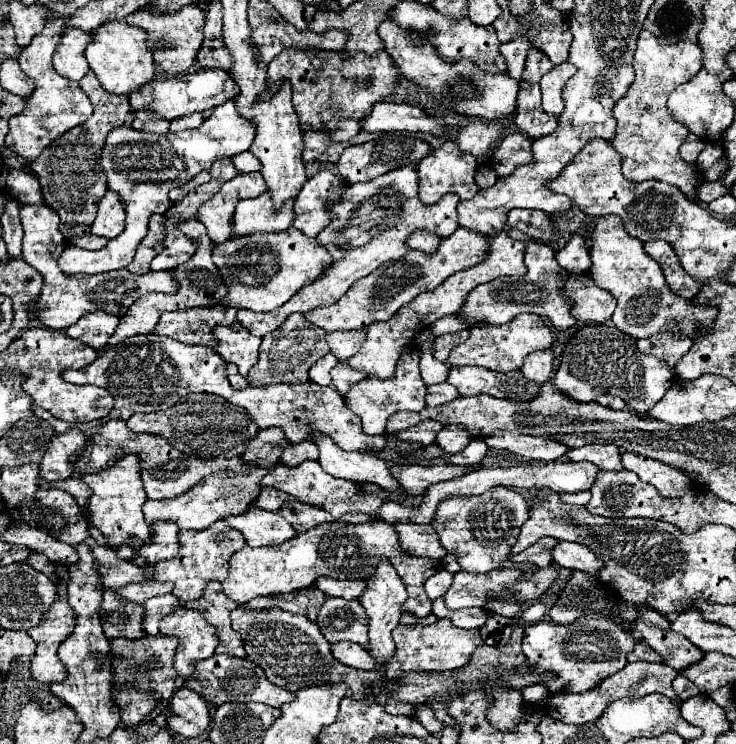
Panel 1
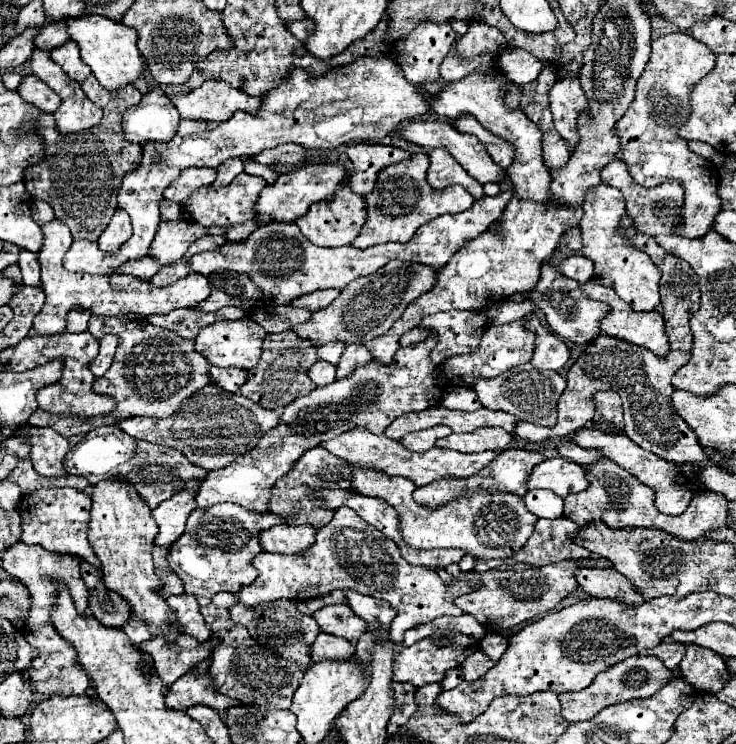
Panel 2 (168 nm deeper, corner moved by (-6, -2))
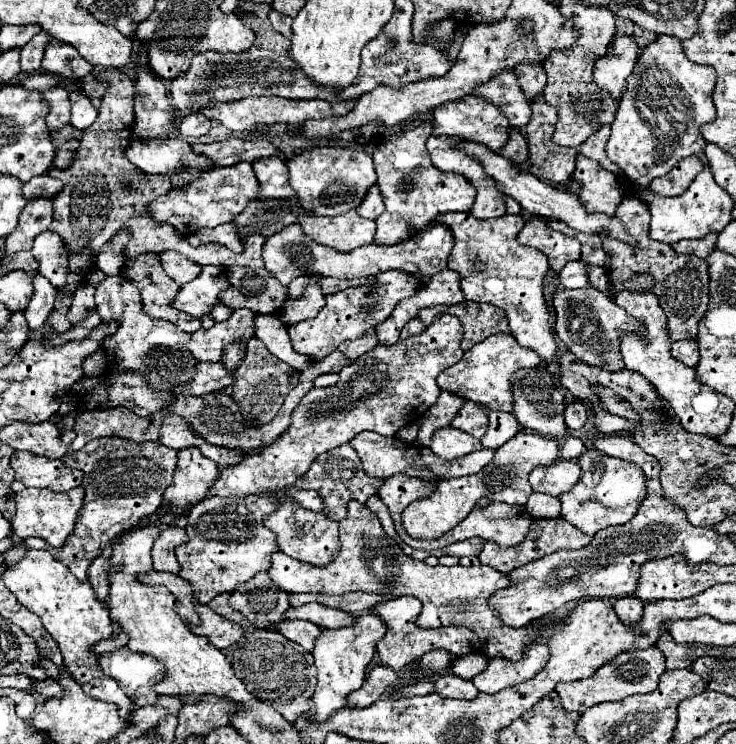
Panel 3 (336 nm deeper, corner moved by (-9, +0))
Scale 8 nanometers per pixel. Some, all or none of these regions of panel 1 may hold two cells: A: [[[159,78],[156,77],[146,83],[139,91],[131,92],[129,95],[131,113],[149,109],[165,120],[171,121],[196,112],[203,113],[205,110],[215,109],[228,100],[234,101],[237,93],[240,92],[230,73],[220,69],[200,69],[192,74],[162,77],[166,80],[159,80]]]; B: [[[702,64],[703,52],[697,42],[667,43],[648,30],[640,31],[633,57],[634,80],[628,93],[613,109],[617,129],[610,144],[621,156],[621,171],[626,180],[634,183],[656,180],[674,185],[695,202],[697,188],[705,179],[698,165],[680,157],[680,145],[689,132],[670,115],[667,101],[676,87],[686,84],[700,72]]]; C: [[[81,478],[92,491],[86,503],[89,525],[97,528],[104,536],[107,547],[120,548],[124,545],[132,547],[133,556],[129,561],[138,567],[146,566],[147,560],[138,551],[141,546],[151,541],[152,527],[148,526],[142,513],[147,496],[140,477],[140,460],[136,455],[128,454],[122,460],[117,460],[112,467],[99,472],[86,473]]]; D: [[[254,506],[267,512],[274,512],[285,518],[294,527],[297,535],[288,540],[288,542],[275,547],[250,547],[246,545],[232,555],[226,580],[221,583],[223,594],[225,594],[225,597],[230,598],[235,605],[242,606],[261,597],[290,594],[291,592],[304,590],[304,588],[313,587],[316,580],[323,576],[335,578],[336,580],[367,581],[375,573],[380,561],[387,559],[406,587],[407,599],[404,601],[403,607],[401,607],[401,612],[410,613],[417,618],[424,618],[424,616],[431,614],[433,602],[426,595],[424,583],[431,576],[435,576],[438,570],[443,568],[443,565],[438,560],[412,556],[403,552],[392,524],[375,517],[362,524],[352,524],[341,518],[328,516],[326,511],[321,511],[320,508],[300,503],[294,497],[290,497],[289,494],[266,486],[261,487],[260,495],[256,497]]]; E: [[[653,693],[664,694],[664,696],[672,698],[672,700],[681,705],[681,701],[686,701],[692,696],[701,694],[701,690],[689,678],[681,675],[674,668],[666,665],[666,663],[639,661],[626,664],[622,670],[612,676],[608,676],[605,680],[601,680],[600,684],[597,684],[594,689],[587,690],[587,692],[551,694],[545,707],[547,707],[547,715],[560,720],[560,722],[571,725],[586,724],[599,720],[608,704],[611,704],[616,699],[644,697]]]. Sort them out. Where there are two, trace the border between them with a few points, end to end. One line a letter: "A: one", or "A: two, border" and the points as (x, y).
A: one
B: one
C: one
D: two, border (328, 516), (317, 525), (297, 533)
E: two, border (679, 673), (672, 681), (672, 689), (680, 701)

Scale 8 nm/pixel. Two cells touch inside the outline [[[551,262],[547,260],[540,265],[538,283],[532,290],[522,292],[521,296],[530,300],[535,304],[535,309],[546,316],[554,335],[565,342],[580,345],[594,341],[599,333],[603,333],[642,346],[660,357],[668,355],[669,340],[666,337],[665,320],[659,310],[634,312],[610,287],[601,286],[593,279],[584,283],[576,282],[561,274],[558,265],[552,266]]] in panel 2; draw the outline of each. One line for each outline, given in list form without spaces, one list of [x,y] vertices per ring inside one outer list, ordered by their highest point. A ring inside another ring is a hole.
[[[547,260],[540,265],[538,283],[532,290],[522,292],[521,296],[535,304],[535,309],[546,316],[546,321],[552,328],[551,332],[565,342],[580,345],[594,341],[601,333],[599,321],[609,312],[609,306],[586,298],[580,291],[580,283],[561,274],[558,265],[552,266],[551,262],[552,260]]]
[[[588,280],[580,283],[580,291],[586,296],[596,301],[605,303],[609,306],[609,312],[599,321],[600,331],[608,336],[627,340],[631,344],[642,346],[647,350],[651,350],[660,357],[665,357],[669,353],[669,340],[666,337],[665,320],[659,313],[659,310],[652,312],[634,312],[630,306],[623,302],[614,290],[607,286],[597,284],[596,280]]]

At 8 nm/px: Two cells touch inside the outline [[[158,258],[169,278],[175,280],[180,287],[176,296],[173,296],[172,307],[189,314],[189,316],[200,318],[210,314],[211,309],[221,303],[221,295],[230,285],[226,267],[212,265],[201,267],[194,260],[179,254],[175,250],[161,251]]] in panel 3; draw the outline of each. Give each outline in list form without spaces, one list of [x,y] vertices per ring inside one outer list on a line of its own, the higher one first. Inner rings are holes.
[[[175,250],[161,251],[158,258],[164,271],[177,282],[178,287],[195,280],[197,275],[201,274],[202,267],[197,265],[197,262]]]
[[[206,265],[195,280],[184,284],[173,296],[172,307],[200,318],[221,303],[222,293],[229,288],[226,267]]]

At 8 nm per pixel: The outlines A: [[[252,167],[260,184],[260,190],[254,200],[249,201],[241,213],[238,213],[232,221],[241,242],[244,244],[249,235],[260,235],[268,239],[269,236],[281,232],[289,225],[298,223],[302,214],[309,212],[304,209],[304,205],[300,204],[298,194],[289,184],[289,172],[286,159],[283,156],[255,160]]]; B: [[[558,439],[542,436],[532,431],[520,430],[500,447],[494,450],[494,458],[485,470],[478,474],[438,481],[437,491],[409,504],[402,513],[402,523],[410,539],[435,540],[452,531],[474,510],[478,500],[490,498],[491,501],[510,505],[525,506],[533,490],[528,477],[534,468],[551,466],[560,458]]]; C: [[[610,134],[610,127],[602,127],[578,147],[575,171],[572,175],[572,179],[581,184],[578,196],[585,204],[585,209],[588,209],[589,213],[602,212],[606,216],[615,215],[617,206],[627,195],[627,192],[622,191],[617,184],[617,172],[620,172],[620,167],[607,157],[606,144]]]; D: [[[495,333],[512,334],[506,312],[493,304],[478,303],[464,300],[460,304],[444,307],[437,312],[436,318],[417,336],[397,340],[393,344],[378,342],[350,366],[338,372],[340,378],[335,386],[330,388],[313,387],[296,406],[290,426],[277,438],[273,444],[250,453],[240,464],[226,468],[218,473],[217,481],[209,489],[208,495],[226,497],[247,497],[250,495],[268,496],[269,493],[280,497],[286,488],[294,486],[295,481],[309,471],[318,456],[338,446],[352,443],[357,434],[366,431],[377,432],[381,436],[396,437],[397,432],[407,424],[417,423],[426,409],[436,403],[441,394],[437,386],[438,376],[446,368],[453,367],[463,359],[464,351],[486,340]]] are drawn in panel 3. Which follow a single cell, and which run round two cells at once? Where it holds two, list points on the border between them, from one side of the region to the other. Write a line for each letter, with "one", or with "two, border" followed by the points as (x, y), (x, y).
A: one
B: one
C: two, border (578, 153), (580, 152), (595, 159), (607, 170), (616, 172)
D: two, border (442, 310), (452, 313), (460, 322), (463, 330), (460, 348), (463, 351)

